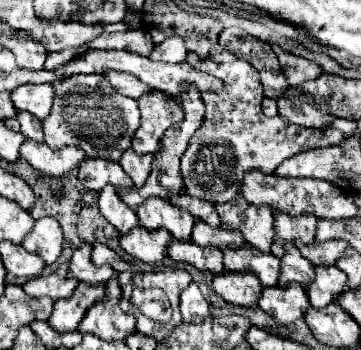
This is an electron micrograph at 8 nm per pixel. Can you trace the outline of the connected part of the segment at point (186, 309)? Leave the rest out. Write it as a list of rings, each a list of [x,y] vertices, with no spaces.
[[[190,283],[186,291],[180,295],[180,311],[184,323],[192,323],[192,317],[208,317],[210,315],[210,303],[204,299],[200,287],[196,283]]]

